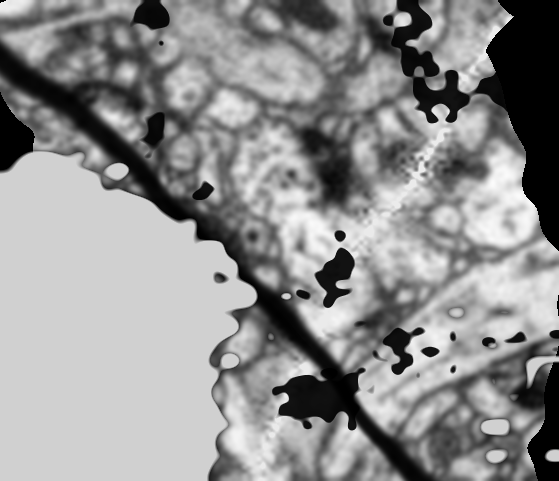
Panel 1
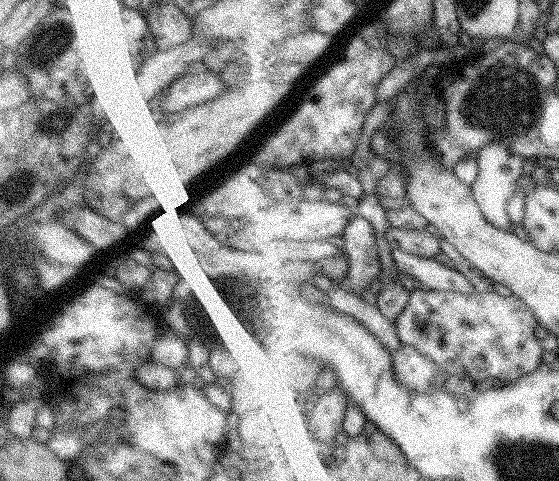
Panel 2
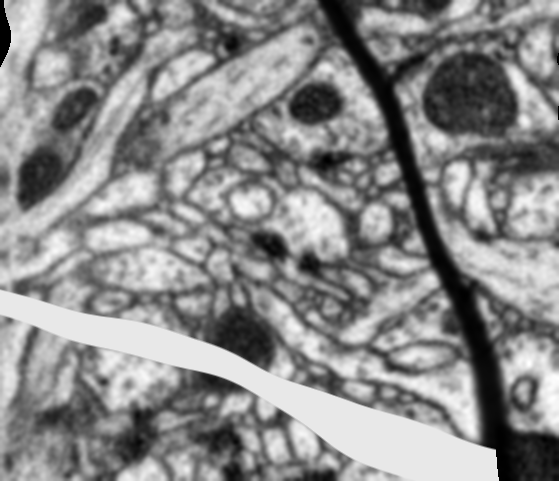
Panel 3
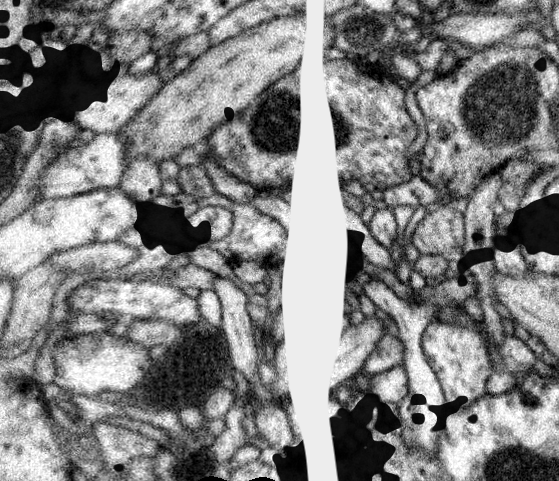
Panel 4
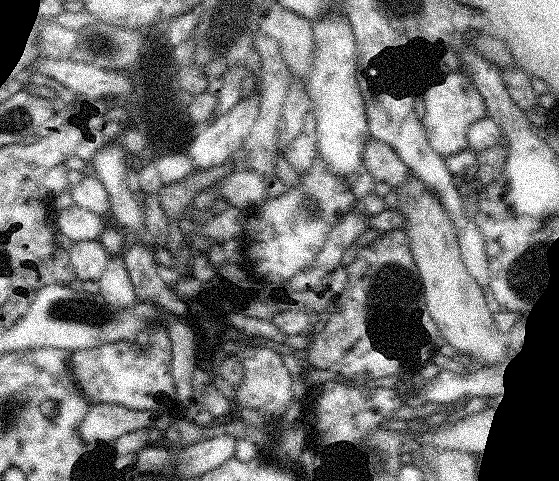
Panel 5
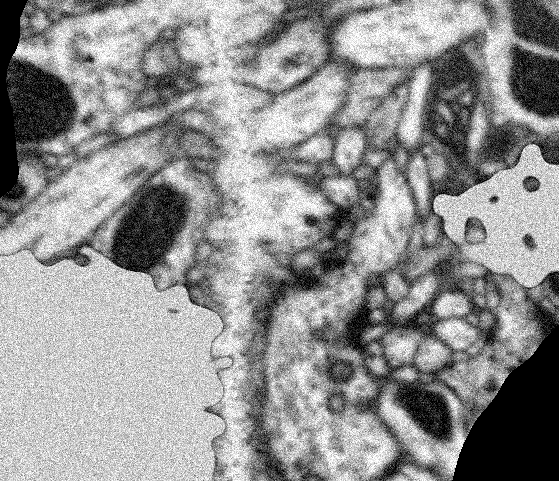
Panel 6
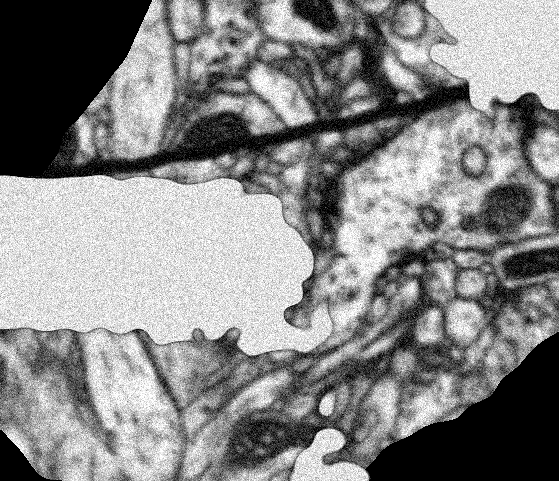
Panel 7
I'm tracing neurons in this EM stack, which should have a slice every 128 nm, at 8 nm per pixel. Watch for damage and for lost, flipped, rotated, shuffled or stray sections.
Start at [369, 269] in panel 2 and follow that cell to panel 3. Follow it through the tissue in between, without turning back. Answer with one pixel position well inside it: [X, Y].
[375, 224]

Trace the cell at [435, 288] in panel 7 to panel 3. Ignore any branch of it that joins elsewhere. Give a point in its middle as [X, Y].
[417, 357]

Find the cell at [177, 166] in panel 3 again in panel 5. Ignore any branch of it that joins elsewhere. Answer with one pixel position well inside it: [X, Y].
[382, 162]

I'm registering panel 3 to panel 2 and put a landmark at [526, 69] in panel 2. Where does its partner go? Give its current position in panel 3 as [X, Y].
[493, 61]

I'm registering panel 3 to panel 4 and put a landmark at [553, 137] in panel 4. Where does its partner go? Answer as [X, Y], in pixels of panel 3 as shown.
[519, 123]

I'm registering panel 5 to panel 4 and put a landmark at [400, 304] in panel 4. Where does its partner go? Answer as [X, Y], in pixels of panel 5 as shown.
[194, 322]

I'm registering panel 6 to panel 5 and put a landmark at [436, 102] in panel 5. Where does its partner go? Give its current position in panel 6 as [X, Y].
[236, 28]

